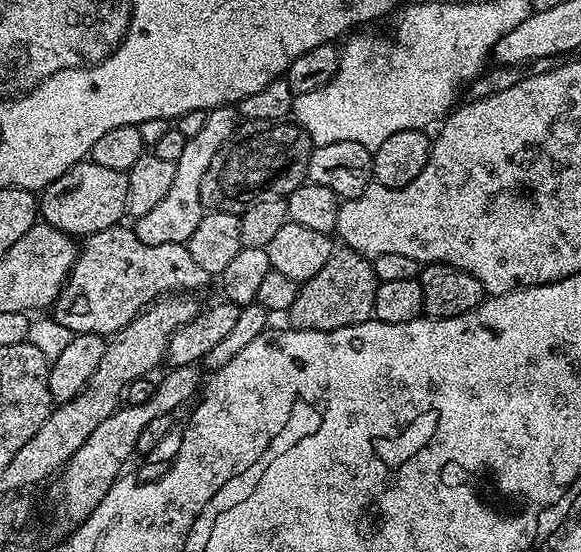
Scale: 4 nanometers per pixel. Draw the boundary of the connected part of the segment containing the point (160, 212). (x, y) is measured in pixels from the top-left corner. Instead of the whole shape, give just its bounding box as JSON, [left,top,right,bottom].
[132,104,240,246]

